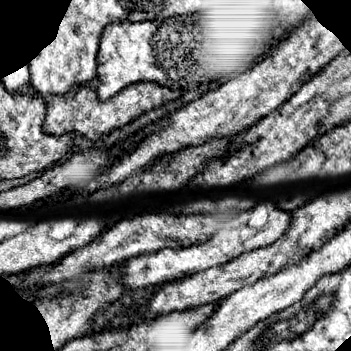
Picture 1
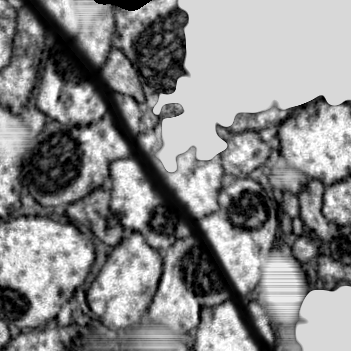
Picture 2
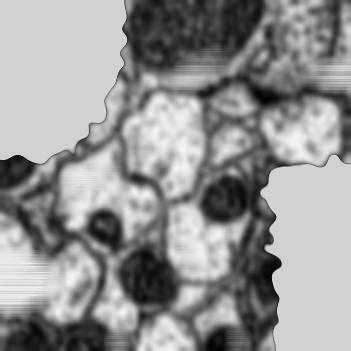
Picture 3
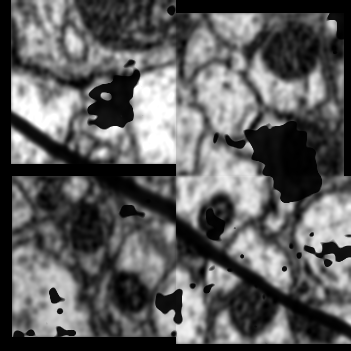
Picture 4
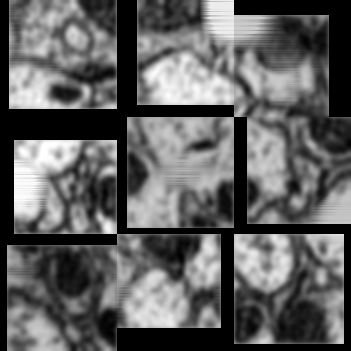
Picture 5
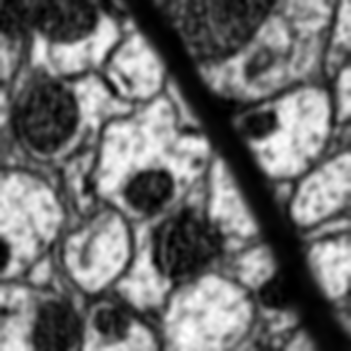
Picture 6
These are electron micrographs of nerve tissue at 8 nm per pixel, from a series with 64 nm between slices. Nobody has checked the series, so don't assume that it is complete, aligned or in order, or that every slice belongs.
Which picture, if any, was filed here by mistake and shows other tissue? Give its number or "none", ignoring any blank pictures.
1

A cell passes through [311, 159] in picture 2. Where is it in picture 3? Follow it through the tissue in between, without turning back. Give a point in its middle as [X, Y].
[306, 134]

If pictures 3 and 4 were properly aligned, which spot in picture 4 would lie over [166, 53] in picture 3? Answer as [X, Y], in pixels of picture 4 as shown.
[167, 29]

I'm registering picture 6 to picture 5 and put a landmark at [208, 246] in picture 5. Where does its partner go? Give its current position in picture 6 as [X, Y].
[142, 260]

